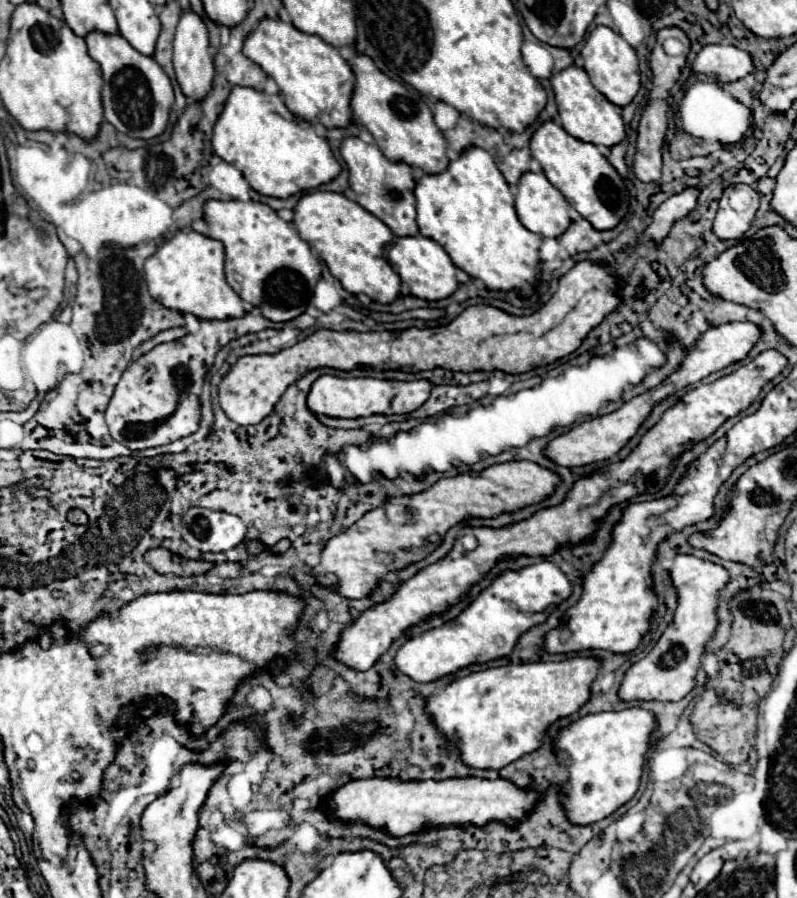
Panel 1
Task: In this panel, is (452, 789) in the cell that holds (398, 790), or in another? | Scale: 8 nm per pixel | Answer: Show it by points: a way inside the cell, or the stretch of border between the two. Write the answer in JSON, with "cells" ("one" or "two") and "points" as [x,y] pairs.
{"cells":"one","points":[[425,788]]}

